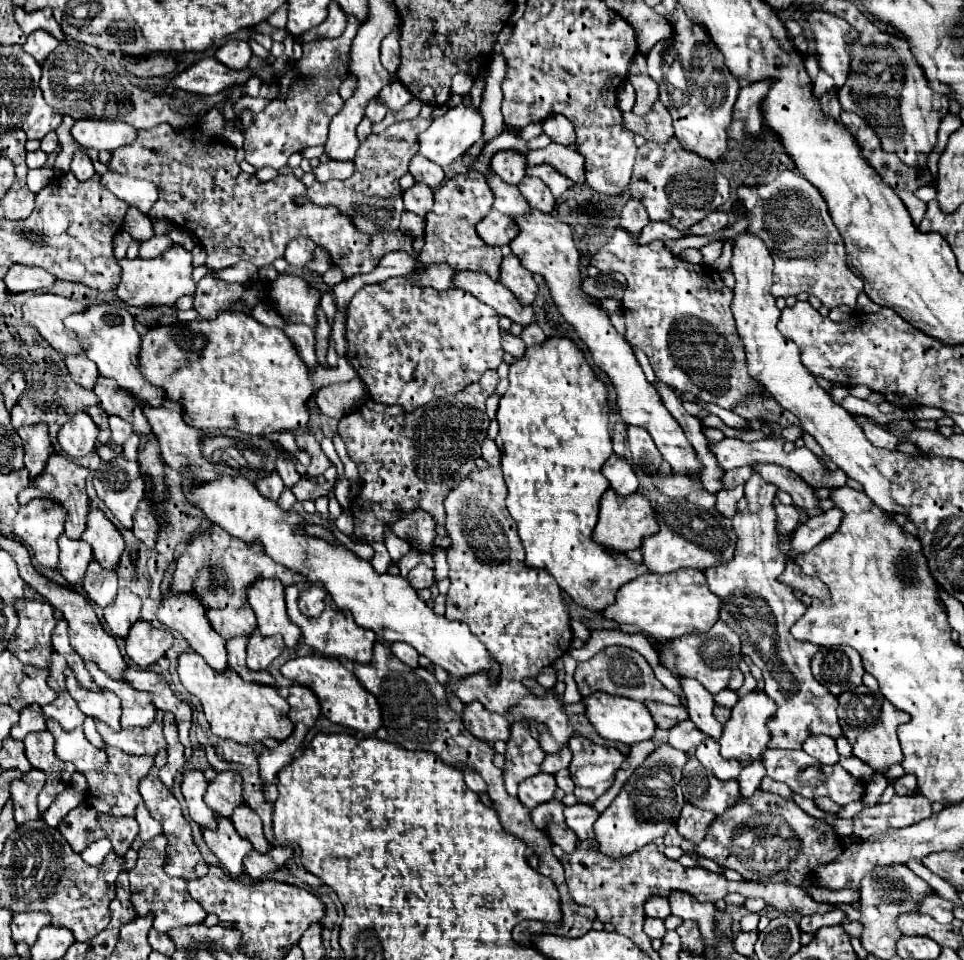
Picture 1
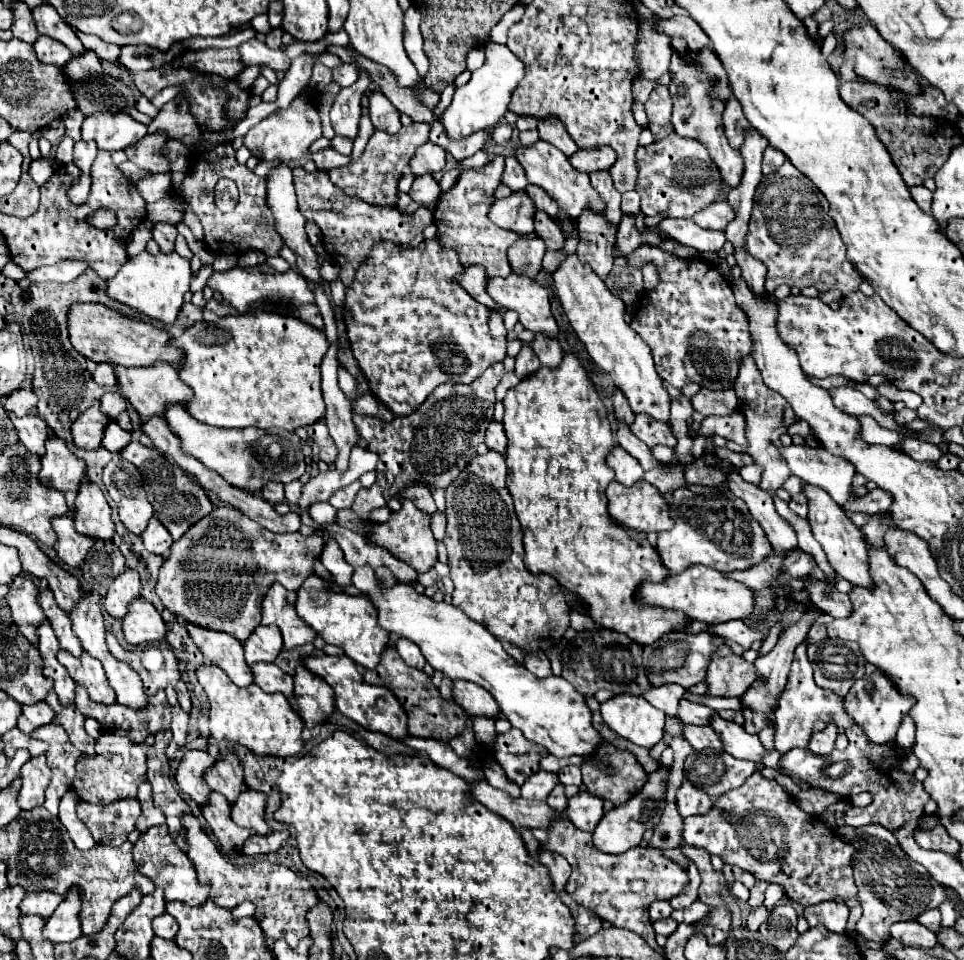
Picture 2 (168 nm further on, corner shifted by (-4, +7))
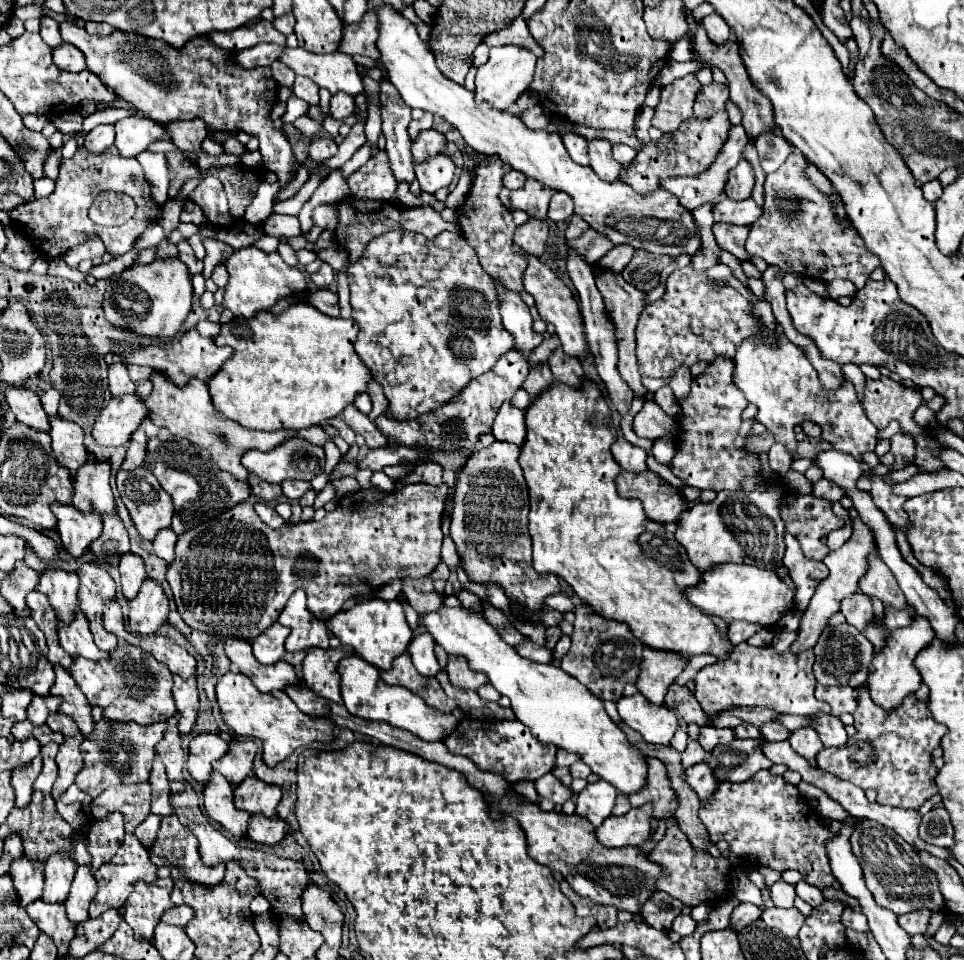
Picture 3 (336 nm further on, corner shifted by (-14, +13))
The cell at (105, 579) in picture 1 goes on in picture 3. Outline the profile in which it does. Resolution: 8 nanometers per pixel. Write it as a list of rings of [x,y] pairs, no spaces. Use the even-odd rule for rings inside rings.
[[[117,514],[103,516],[103,532],[97,540],[91,542],[89,550],[97,556],[103,566],[117,568],[121,554],[129,550],[129,536]]]

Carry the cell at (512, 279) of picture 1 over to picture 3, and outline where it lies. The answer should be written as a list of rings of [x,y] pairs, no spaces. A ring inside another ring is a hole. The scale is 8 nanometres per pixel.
[[[529,218],[523,226],[517,226],[513,242],[521,246],[527,254],[533,254],[539,258],[547,250],[547,238],[549,238],[547,220]]]

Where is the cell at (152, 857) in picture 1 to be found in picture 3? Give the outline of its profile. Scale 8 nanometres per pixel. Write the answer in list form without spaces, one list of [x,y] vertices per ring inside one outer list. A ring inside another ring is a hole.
[[[175,814],[165,816],[157,834],[157,842],[149,848],[149,856],[155,866],[173,864],[173,876],[187,874],[191,882],[213,886],[219,884],[225,876],[225,864],[215,864],[215,868],[207,868],[203,860],[199,860],[197,840],[183,828]]]

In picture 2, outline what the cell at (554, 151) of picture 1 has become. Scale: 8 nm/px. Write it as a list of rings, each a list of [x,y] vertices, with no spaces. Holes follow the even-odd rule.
[[[599,146],[595,150],[577,150],[569,162],[573,162],[575,170],[591,174],[593,170],[609,170],[615,162],[615,152],[609,146]]]

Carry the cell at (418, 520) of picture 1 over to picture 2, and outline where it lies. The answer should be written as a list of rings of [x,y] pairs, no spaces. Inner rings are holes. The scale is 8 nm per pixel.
[[[417,484],[417,486],[409,488],[409,490],[405,490],[401,496],[407,498],[407,500],[411,500],[411,502],[413,502],[417,508],[421,508],[421,512],[425,512],[425,514],[435,514],[435,512],[437,512],[437,506],[435,506],[435,502],[433,502],[431,492],[429,492],[427,486]]]

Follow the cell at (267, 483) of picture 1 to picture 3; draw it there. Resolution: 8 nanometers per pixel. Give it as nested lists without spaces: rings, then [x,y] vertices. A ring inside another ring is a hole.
[[[285,480],[281,486],[283,486],[283,494],[289,500],[299,500],[307,490],[311,490],[311,484],[303,480]]]

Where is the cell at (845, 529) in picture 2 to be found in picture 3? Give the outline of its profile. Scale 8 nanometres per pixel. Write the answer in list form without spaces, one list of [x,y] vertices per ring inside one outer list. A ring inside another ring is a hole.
[[[871,554],[869,556],[869,570],[859,582],[859,590],[869,596],[881,600],[885,606],[891,608],[907,608],[907,600],[901,592],[901,588],[895,582],[895,576],[891,570],[879,560],[879,556]]]

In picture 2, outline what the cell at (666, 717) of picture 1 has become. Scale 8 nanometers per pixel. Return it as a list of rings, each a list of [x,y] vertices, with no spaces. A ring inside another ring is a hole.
[[[681,700],[679,704],[679,712],[677,712],[677,720],[681,724],[709,724],[713,710],[701,704],[693,704],[689,700]]]

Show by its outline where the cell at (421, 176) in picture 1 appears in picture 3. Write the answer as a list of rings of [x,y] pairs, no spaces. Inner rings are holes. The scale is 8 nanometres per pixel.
[[[435,128],[431,130],[423,130],[419,132],[419,136],[413,140],[413,146],[411,146],[411,152],[413,152],[413,160],[415,162],[423,162],[431,156],[437,156],[437,154],[443,154],[447,152],[447,140],[441,132],[437,132]]]

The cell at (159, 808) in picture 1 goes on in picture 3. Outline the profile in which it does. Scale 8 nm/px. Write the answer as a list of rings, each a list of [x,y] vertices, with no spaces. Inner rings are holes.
[[[173,716],[171,720],[167,720],[167,730],[163,740],[155,746],[157,756],[163,760],[165,768],[167,768],[167,776],[169,776],[169,784],[171,784],[171,792],[181,792],[185,788],[183,782],[183,764],[185,764],[185,754],[181,748],[181,736],[177,730],[177,716]]]

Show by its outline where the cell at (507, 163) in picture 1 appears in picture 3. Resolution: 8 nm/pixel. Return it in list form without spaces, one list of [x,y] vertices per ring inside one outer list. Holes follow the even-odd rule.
[[[511,170],[511,172],[507,172],[505,176],[503,176],[503,186],[507,188],[507,190],[517,190],[517,188],[521,188],[523,184],[525,184],[525,176],[523,176],[523,172],[515,172],[515,170]]]

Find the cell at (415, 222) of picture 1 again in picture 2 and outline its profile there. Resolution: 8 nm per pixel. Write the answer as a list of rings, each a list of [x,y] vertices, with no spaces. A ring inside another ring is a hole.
[[[399,192],[396,208],[406,214],[413,214],[418,208],[423,206],[418,202],[415,202],[412,198],[409,198],[408,193]]]

